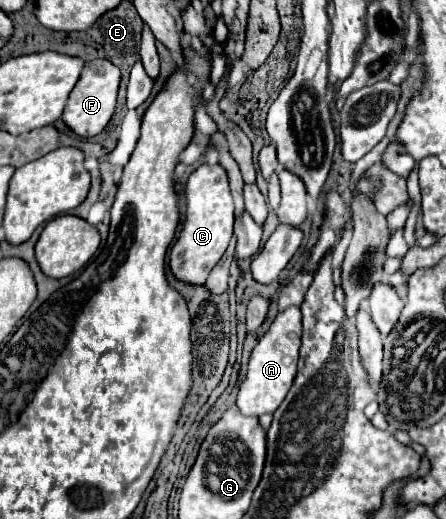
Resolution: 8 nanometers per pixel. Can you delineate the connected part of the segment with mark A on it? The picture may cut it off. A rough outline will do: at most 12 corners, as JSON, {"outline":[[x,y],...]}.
{"outline":[[290,306],[254,346],[238,410],[274,414],[296,376],[302,312]]}

